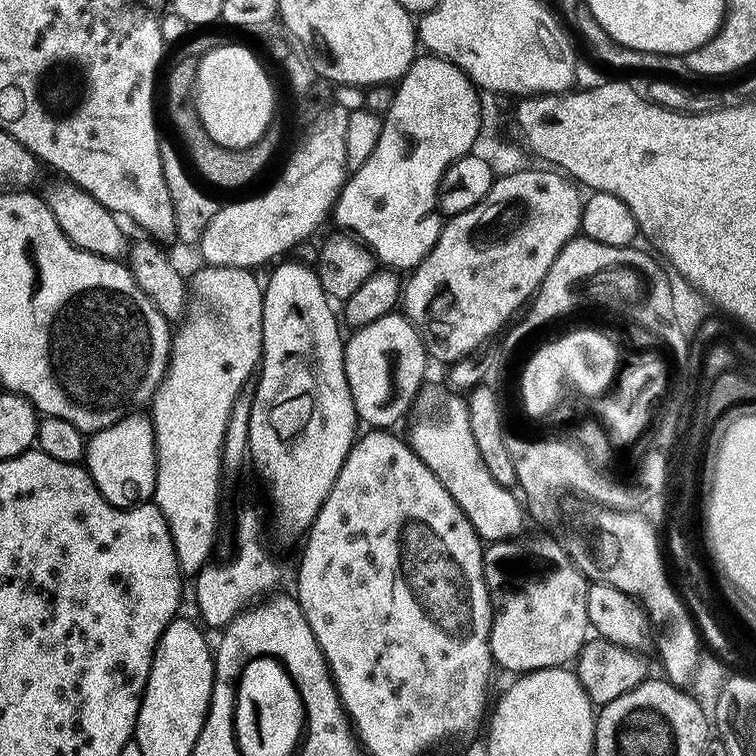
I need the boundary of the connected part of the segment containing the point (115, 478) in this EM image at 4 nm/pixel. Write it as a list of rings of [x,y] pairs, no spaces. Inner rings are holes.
[[[136,406],[121,410],[108,424],[87,433],[80,442],[79,459],[86,466],[98,494],[106,502],[128,508],[153,499],[156,490],[156,418],[151,407]]]

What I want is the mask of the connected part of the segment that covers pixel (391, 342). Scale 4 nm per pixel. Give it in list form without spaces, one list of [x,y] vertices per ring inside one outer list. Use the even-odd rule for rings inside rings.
[[[391,315],[373,320],[361,320],[348,333],[343,333],[340,345],[340,373],[350,394],[357,417],[364,422],[388,422],[408,396],[416,371],[422,365],[416,337],[399,319]]]

